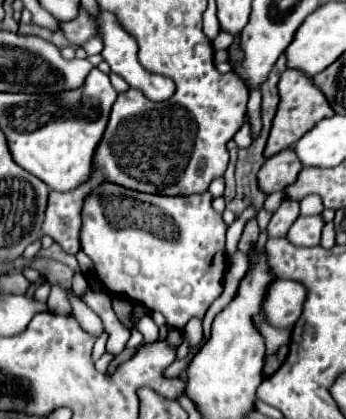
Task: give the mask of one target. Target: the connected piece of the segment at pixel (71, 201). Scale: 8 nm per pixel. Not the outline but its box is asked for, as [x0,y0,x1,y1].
[42,182,90,255]

